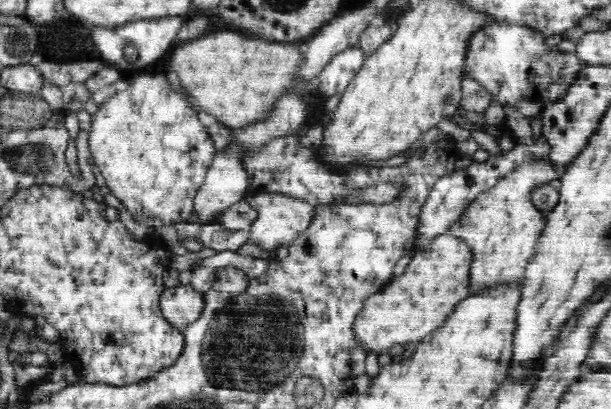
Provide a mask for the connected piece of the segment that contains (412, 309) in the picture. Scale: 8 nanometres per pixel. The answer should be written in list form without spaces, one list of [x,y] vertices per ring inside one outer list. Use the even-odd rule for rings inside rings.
[[[450,231],[436,236],[427,250],[413,254],[402,276],[395,277],[379,294],[366,300],[365,308],[354,324],[354,330],[369,352],[386,353],[393,344],[413,347],[439,328],[453,312],[455,304],[472,294],[474,258],[474,248],[467,240]]]

